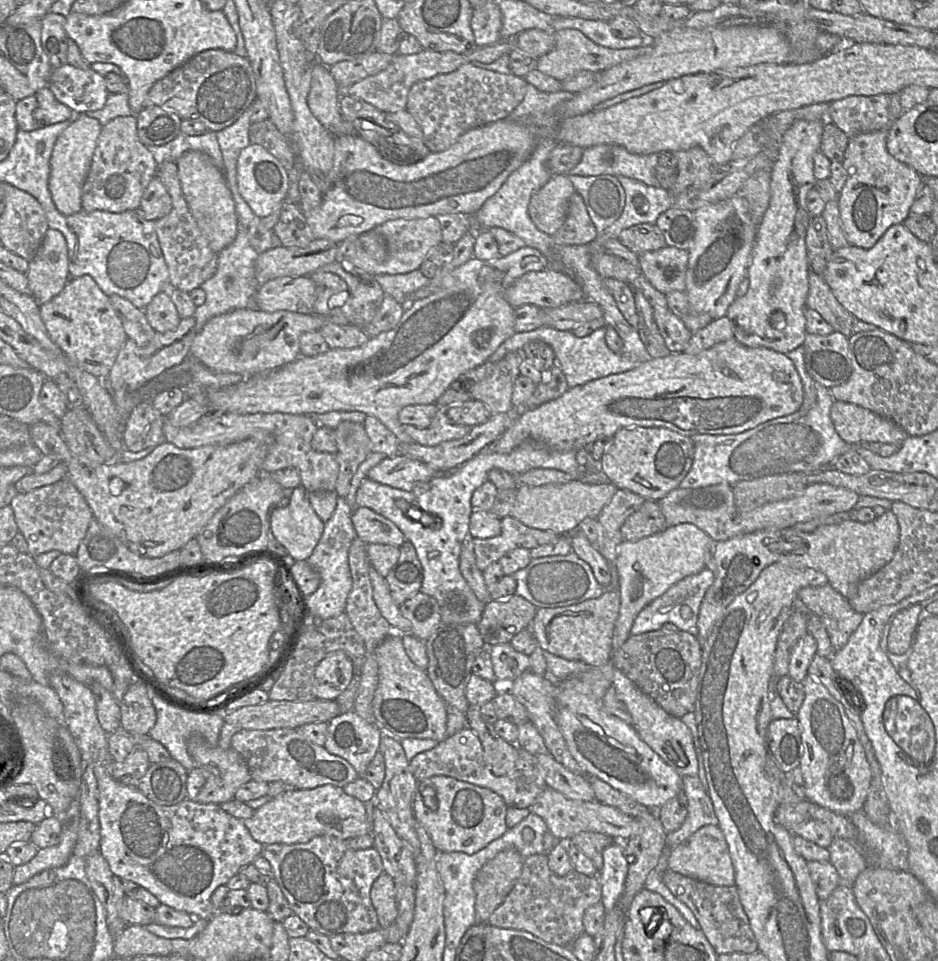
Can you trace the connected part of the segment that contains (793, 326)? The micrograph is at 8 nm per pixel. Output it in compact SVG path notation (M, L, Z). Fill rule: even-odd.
M795 121L783 134L778 155L770 167L770 201L757 228L747 270L749 288L746 295L736 298L726 313L731 322L734 339L744 346L768 348L785 355L803 347L806 336L804 311L810 272L805 237L811 217L806 207L806 196L816 181L813 174L813 157L819 150L823 128L822 121Z

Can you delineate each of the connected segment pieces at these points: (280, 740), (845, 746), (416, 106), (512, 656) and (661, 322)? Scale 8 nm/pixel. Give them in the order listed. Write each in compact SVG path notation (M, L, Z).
M241 729L233 735L231 748L241 754L251 780L255 781L282 781L296 789L314 789L326 784L343 788L359 777L348 761L329 753L324 746L313 743L296 729Z
M808 674L802 683L805 698L796 718L801 732L799 767L804 779L804 796L810 802L834 813L849 816L864 806L871 782L869 762L842 704L817 677Z
M467 63L452 72L415 83L408 93L406 109L420 126L427 148L431 152L442 152L468 130L508 118L523 100L526 86L524 77L502 74Z
M510 643L487 647L490 652L495 682L505 689L524 671L530 669L529 656L517 652Z
M668 308L654 310L653 316L669 351L683 352L693 333Z

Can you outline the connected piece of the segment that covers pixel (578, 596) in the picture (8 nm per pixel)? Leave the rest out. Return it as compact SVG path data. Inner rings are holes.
M571 552L565 556L556 555L532 559L522 570L513 574L517 582L515 595L521 596L538 608L557 608L581 603L600 597L605 588L593 575L591 567Z

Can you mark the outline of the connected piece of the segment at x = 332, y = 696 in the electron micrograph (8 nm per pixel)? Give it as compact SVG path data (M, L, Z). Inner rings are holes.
M342 650L330 652L314 669L314 695L321 700L335 700L353 677L354 666L349 655Z

